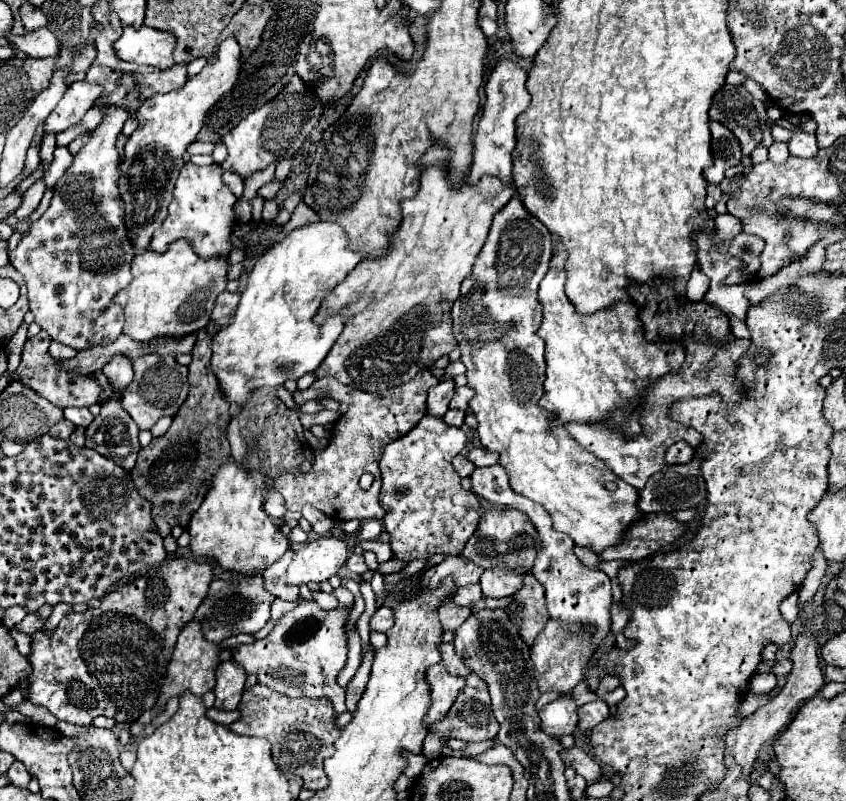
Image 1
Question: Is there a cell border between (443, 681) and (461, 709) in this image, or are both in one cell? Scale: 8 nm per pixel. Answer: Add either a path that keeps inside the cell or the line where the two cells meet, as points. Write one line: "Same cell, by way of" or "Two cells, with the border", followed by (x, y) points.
Two cells, with the border (428, 727), (444, 718), (444, 715), (452, 708), (459, 692), (465, 687), (466, 677)

